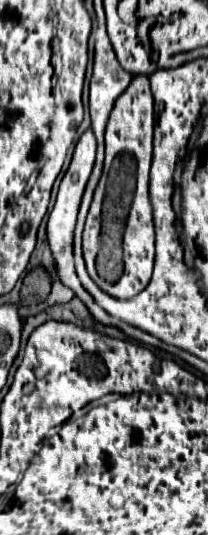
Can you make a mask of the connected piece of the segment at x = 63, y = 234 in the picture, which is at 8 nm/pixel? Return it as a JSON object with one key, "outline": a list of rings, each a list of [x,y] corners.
{"outline":[[[85,131],[81,135],[81,139],[77,141],[77,147],[75,147],[75,153],[73,153],[73,159],[71,159],[71,165],[59,185],[59,195],[57,195],[57,201],[55,201],[55,207],[49,215],[49,223],[47,223],[47,241],[49,241],[49,249],[51,249],[51,255],[55,259],[55,267],[57,267],[57,275],[61,279],[61,283],[65,287],[69,287],[83,303],[85,307],[89,309],[89,313],[103,325],[113,325],[117,329],[121,329],[127,337],[131,339],[137,339],[137,341],[143,341],[143,343],[149,343],[149,335],[145,331],[139,331],[137,327],[131,327],[129,323],[123,323],[123,321],[117,321],[113,319],[111,315],[107,315],[93,299],[91,295],[87,295],[87,291],[81,287],[77,275],[75,275],[75,267],[73,267],[73,255],[71,255],[71,239],[73,239],[73,229],[75,229],[75,219],[77,219],[77,211],[79,211],[79,203],[81,203],[81,195],[83,195],[83,189],[85,189],[85,183],[91,175],[91,169],[93,169],[93,163],[95,163],[95,137],[93,137],[93,131]]]}

